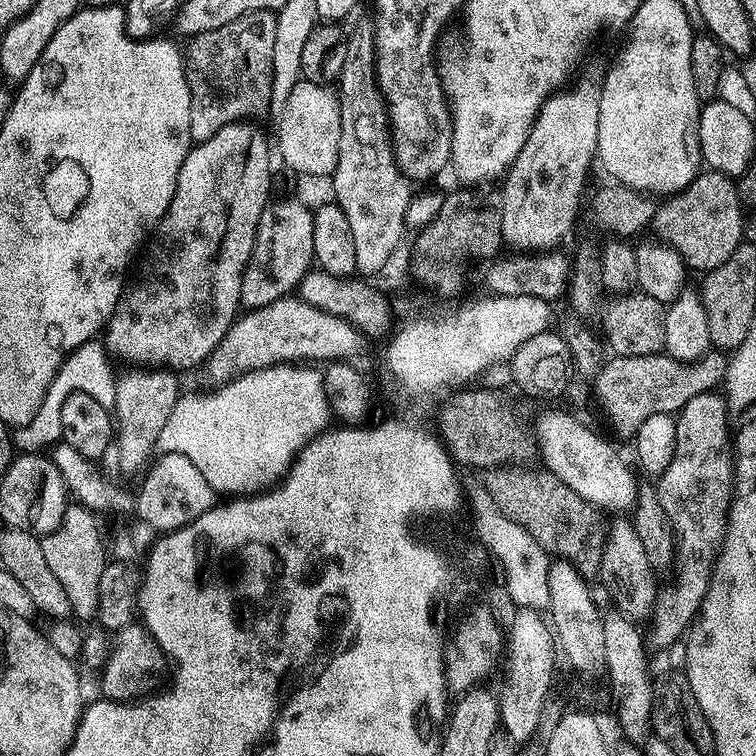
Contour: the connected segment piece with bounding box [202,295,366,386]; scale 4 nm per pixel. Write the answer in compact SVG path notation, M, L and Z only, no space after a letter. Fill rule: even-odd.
M290 295L278 302L270 302L270 306L253 308L237 315L222 342L218 342L216 349L204 361L202 373L212 383L209 385L223 386L248 372L272 368L276 364L320 362L316 360L344 362L352 358L363 344L366 344L365 337L353 325Z

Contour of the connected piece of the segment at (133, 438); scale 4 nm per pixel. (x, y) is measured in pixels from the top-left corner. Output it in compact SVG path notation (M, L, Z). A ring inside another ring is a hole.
M132 366L129 372L124 372L114 380L114 444L120 447L120 464L126 471L132 472L140 467L145 461L149 461L148 455L154 452L158 438L162 434L162 426L166 426L166 418L170 418L170 410L174 410L176 401L182 395L180 380L175 371L164 366Z

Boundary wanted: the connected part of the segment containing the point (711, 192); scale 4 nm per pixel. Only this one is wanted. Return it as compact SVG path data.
M711 170L701 171L682 191L669 195L665 204L661 203L656 209L656 216L652 219L651 227L663 243L671 246L679 254L689 269L697 268L700 274L714 270L738 250L740 244L745 243L744 212L746 205L738 198L736 180L722 172Z

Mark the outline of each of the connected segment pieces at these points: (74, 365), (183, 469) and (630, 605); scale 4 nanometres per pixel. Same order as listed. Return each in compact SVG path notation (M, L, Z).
M99 339L87 340L82 346L78 346L64 360L64 365L58 370L54 382L50 382L46 398L42 398L42 406L38 406L38 414L24 428L17 428L14 432L14 444L21 453L36 454L49 446L55 445L61 439L60 427L62 418L62 402L75 392L90 394L97 402L107 405L110 400L110 376L108 380L108 359L110 353L103 343L99 344Z
M167 452L157 458L159 459L156 462L154 460L151 463L152 469L145 474L140 489L135 489L135 515L140 516L143 525L163 534L178 530L194 522L194 518L206 514L206 510L210 510L217 503L218 496L212 491L206 478L202 478L202 470L198 470L198 466L194 466L194 462L186 458L186 454Z
M624 518L608 529L608 537L604 543L604 553L600 563L599 583L608 587L612 595L615 611L624 615L625 619L633 622L647 621L656 607L656 578L654 569L646 562L646 554L642 551L642 538L638 538L636 529Z

